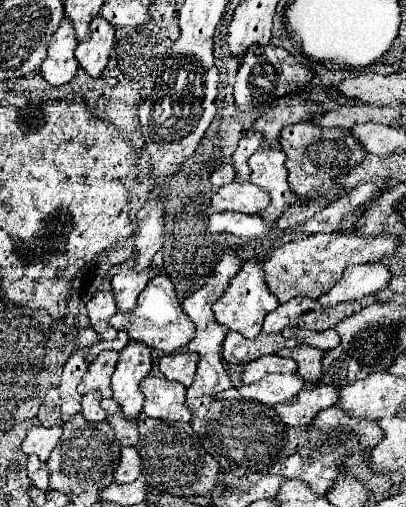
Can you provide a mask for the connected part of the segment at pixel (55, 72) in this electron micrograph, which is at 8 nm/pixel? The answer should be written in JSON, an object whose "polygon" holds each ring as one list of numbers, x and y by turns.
{"polygon":[[68,18,60,22,60,28,54,32,50,46,48,46,48,56,40,66,42,76,54,84,66,84,76,76,78,70,78,60,74,60,74,48,78,40,74,34,74,24,70,24]]}

